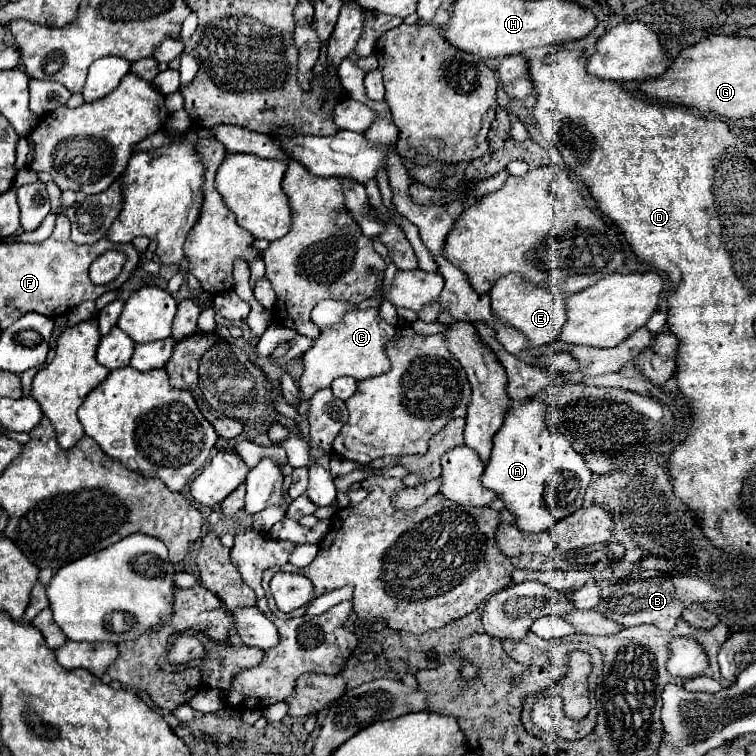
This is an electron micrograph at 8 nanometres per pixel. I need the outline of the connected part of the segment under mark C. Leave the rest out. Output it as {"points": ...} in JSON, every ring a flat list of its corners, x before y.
{"points":[[378,308,350,310,338,328,324,330,318,336,316,344,302,356,302,362,304,362,304,374,300,378,302,400,308,400,320,388,328,388,332,384,332,380,340,378,340,376,364,380,364,378,372,378,372,376,388,372,390,360,388,360,384,348,386,348,388,338,392,338,394,334,396,334,396,326,386,324,380,318]]}

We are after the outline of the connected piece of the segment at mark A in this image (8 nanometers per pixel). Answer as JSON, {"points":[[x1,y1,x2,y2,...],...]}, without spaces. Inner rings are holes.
{"points":[[534,398,508,408,504,422,494,436,492,456,482,474,482,484,506,502,506,508,516,516,516,526,526,534,550,530,560,518,576,512,582,506,586,486,592,480,592,470,586,468,584,458,574,452,564,434,548,428,546,412,548,406],[510,438,518,440,510,442],[560,474,562,484,550,484]]}

